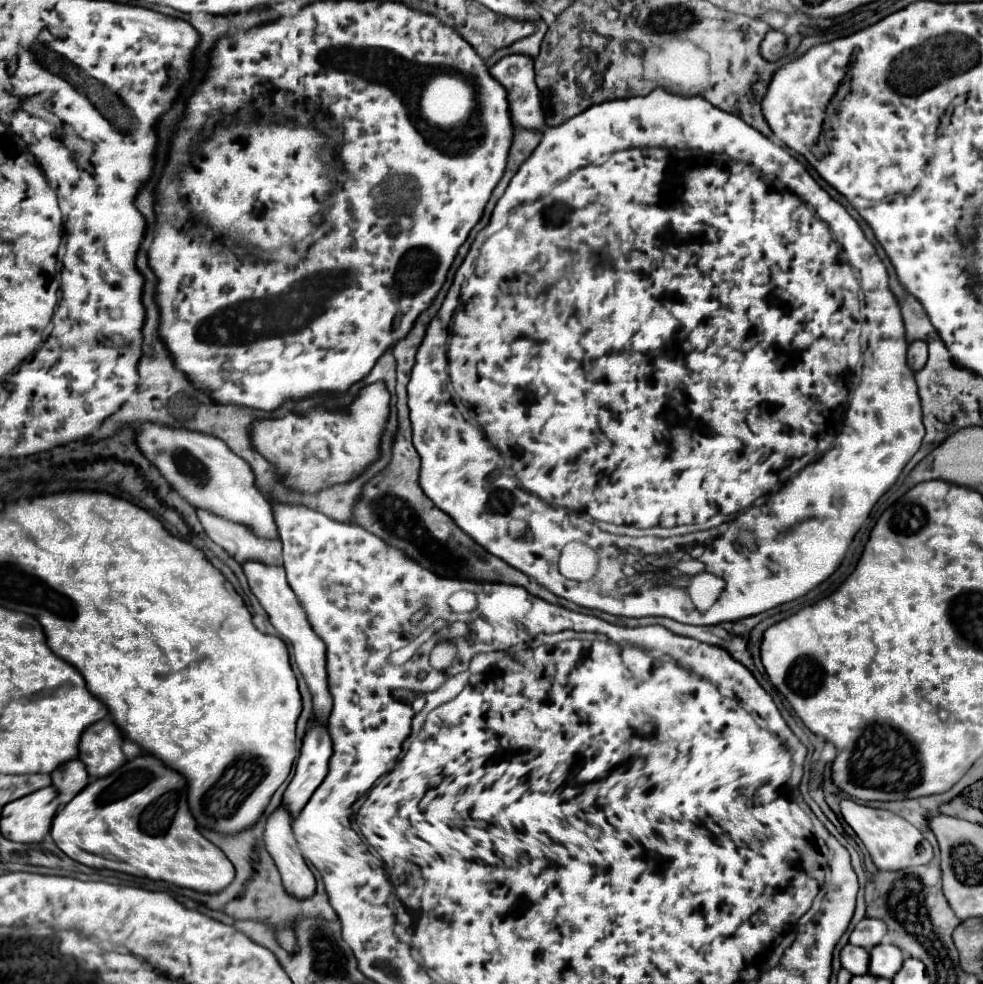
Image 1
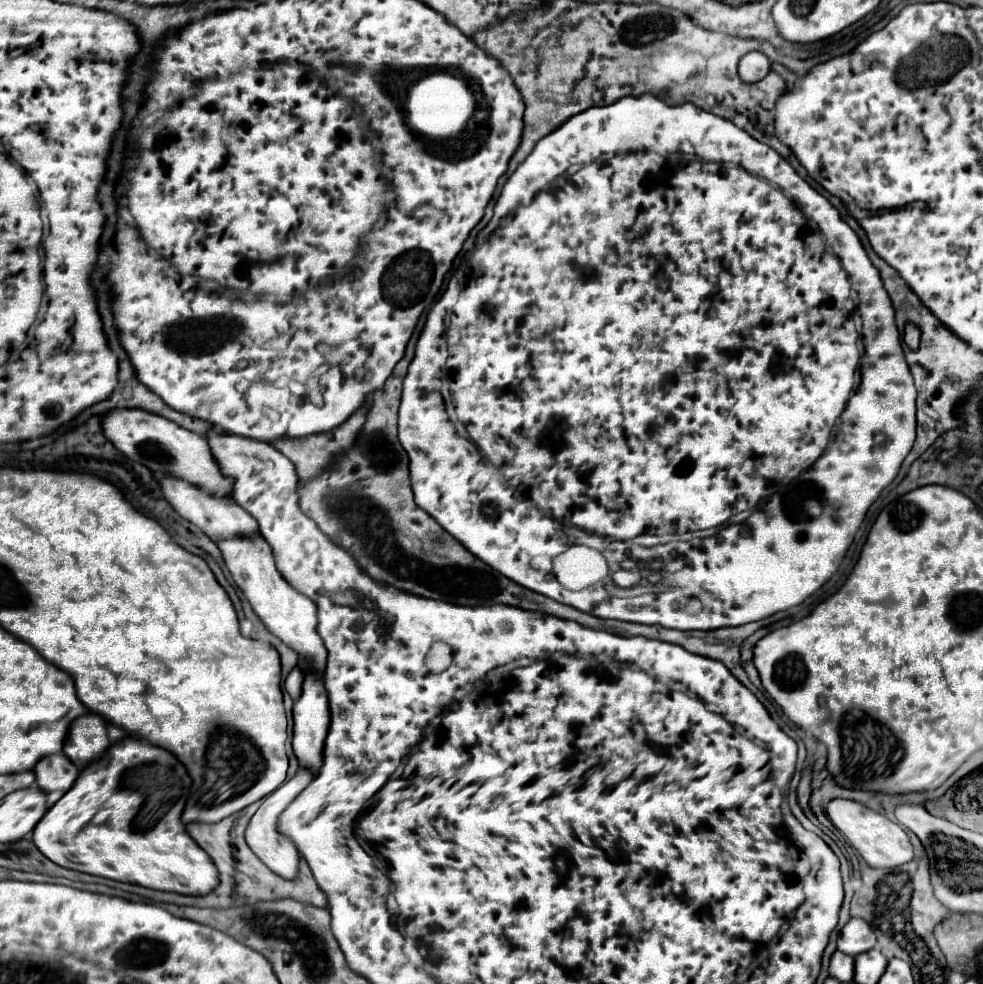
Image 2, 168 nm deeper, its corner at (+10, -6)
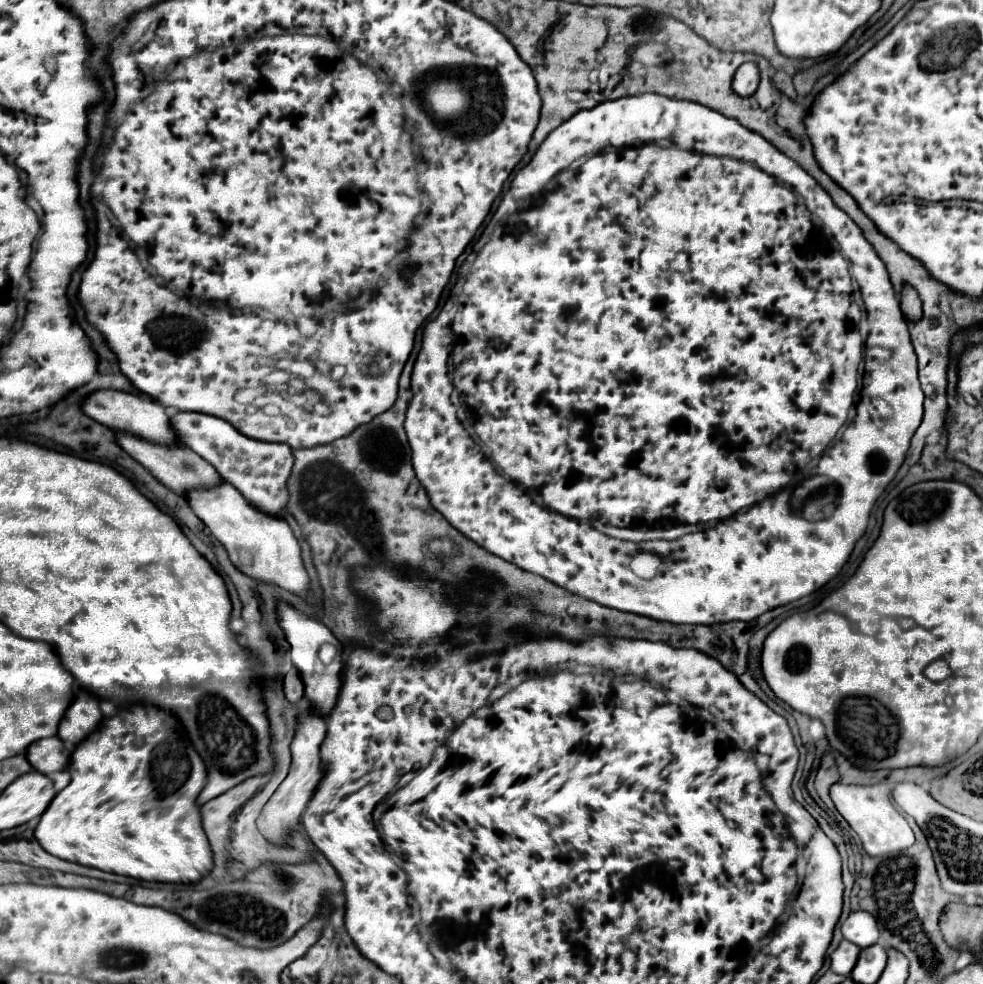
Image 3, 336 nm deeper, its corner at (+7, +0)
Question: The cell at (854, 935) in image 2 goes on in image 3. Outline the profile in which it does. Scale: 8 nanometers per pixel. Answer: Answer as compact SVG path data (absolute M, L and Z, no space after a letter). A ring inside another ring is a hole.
M854 911L854 913L850 913L848 919L842 923L840 931L842 931L844 939L848 939L850 943L858 945L860 949L870 947L870 945L874 945L878 941L876 921L866 911Z

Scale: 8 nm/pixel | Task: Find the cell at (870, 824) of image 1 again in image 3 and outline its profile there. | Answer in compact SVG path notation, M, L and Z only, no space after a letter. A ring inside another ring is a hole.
M836 783L830 789L830 797L840 811L840 815L848 821L848 825L858 833L864 851L872 857L888 855L904 851L906 847L912 847L914 833L908 825L908 821L894 809L890 801L890 785L870 785L870 787L856 787L856 785L842 785Z

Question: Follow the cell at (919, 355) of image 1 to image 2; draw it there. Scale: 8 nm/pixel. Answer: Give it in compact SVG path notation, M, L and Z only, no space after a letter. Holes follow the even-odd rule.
M913 323L905 325L903 339L905 339L905 343L907 343L911 349L917 349L917 347L919 347L919 335L921 335L921 331L917 329L917 325L913 325Z

